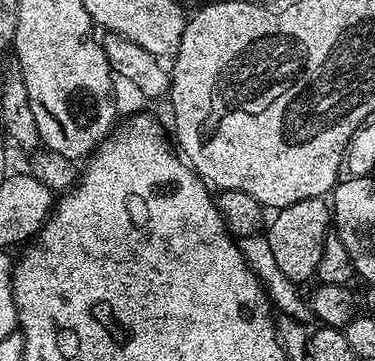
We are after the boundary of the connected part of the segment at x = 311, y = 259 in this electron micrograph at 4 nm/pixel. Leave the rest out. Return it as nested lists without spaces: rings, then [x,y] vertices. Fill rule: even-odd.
[[[322,197],[297,200],[297,204],[282,207],[276,214],[279,215],[272,222],[270,219],[265,235],[278,267],[296,284],[312,281],[317,272],[317,264],[321,264],[325,240],[333,226],[333,210],[328,199]]]

